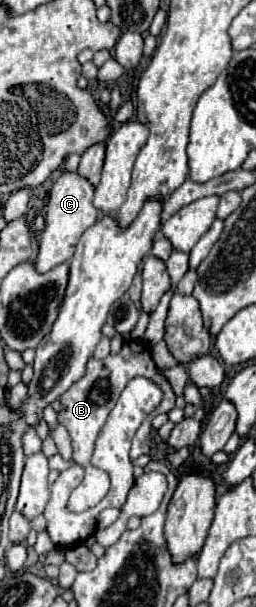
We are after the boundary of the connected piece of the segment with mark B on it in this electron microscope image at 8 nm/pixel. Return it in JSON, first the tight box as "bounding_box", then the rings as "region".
{"bounding_box":[57,340,175,468],"region":[[[129,340],[123,344],[121,352],[115,356],[107,356],[103,360],[97,358],[89,358],[87,362],[87,372],[83,378],[79,378],[63,396],[61,396],[61,412],[57,414],[59,424],[63,424],[71,436],[71,446],[73,446],[73,462],[77,462],[79,466],[87,468],[89,460],[91,460],[91,452],[93,452],[93,444],[97,434],[103,428],[103,422],[107,420],[109,412],[115,406],[115,400],[119,398],[121,390],[127,386],[127,382],[135,376],[143,376],[149,378],[151,382],[155,382],[161,390],[163,390],[163,400],[161,404],[147,416],[147,422],[141,424],[141,428],[137,430],[135,438],[133,438],[133,448],[131,448],[131,460],[137,460],[141,454],[147,454],[151,448],[151,420],[161,414],[161,412],[169,412],[175,406],[175,394],[169,386],[169,382],[163,378],[163,374],[159,372],[159,368],[155,366],[153,358],[151,358],[151,348],[145,342],[137,342],[137,340]]]}

